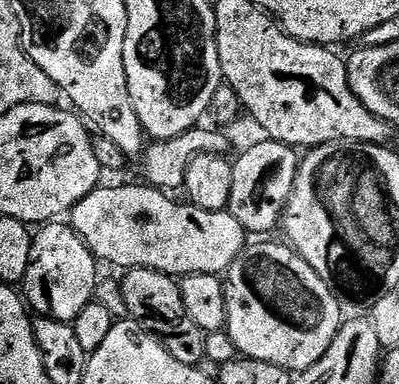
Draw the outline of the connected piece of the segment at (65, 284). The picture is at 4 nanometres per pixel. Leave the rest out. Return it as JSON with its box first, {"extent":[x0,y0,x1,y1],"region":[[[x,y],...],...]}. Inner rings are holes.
{"extent":[20,223,100,323],"region":[[[62,223],[43,224],[33,234],[30,243],[30,262],[20,283],[20,289],[24,294],[25,304],[38,317],[51,317],[57,321],[73,323],[80,315],[80,311],[84,311],[84,307],[95,300],[96,290],[100,285],[100,265],[69,224],[58,224]]]}

